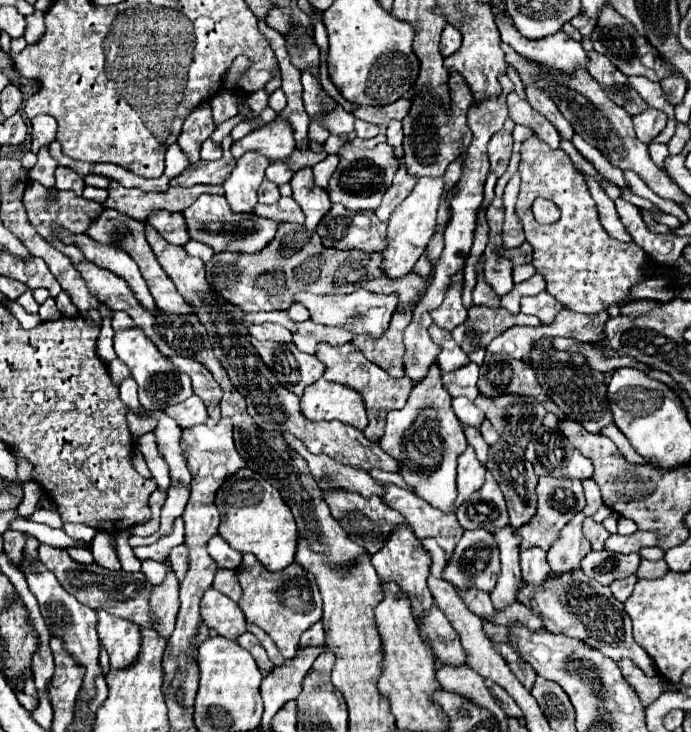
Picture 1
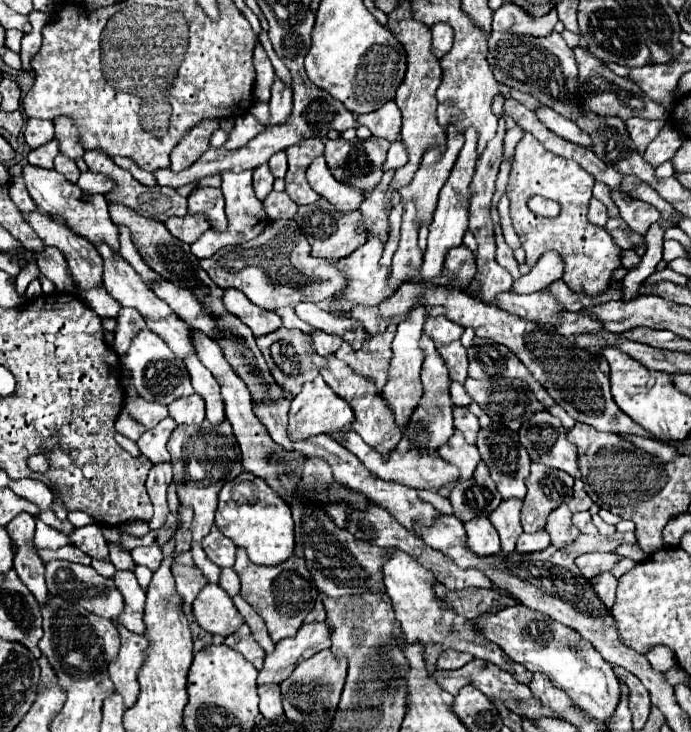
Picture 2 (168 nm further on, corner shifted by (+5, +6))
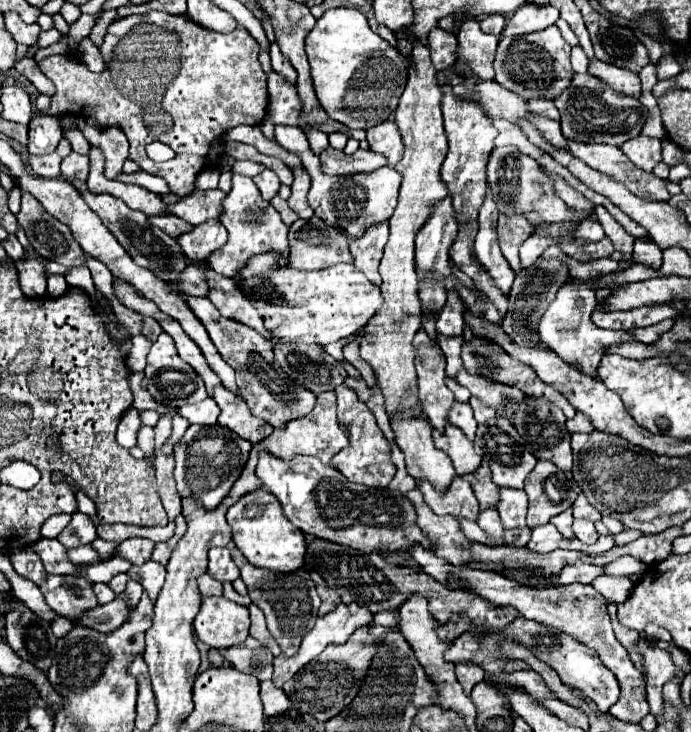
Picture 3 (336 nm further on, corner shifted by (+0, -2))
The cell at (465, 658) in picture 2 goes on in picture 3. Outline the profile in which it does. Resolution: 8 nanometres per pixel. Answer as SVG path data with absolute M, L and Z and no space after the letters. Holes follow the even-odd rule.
M458 663L456 665L456 679L462 685L464 693L470 695L472 687L480 681L484 681L484 671L482 667L474 667L474 663Z

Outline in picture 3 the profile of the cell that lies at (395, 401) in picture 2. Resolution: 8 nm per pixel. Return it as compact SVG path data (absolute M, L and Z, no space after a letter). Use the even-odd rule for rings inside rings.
M416 415L416 417L394 417L390 421L392 421L390 427L394 431L394 441L406 455L408 473L416 479L428 479L438 489L446 489L448 483L452 481L452 477L456 475L456 471L450 463L450 457L442 449L434 447L434 441L432 441L434 429L428 425L428 419L424 415Z

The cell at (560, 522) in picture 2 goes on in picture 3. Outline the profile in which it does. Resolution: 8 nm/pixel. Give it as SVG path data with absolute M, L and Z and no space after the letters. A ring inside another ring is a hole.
M566 509L564 513L556 515L554 519L550 519L550 523L562 533L562 537L566 537L566 539L574 537L574 533L572 533L572 509Z

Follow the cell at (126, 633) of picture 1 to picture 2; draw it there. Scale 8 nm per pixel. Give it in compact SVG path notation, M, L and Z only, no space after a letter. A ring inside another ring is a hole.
M117 625L121 635L121 649L115 663L109 665L109 677L115 685L115 691L123 695L125 709L133 707L139 697L139 683L137 683L137 671L143 665L145 659L145 647L147 639L143 635L135 635L127 631L125 627Z

